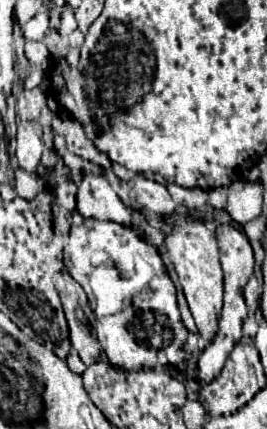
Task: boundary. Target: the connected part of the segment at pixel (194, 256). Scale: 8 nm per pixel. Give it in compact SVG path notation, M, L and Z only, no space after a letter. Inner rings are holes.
M181 221L175 223L175 233L165 239L165 249L175 265L181 293L187 301L187 307L195 319L197 333L203 339L211 339L217 331L217 321L223 305L223 269L219 263L219 249L215 237L199 221Z

